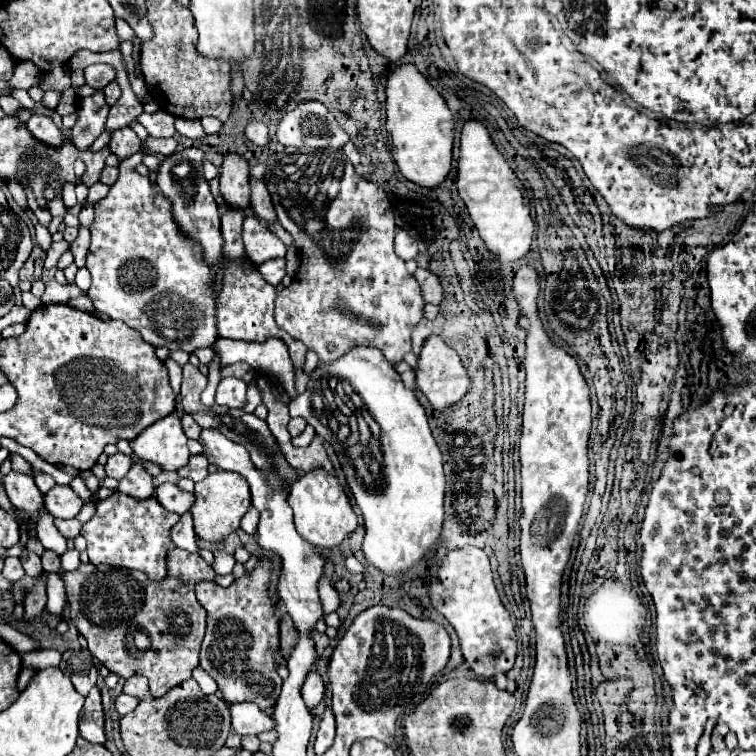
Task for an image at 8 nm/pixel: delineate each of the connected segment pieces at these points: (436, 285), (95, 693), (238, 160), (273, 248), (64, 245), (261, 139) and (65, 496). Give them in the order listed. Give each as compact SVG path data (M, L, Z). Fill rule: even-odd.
M417 269L415 273L415 279L417 283L421 285L421 293L423 293L423 299L427 303L433 303L433 305L441 305L441 299L443 299L443 287L441 287L441 281L439 277L435 277L431 271L427 269Z
M93 687L85 697L83 715L79 719L79 733L83 739L91 743L105 743L103 733L103 709L101 709L101 695L99 689Z
M229 153L221 165L221 195L227 205L245 209L249 207L249 163L237 155Z
M245 217L245 221L243 221L243 241L245 241L245 253L257 265L265 263L267 259L285 257L285 253L287 253L287 247L257 217Z
M65 241L53 242L49 251L47 251L47 256L43 265L43 273L49 270L50 268L56 266L57 261L61 257L61 255L70 249L71 245Z
M251 121L245 129L245 135L251 143L265 147L269 143L269 135L267 135L267 125L263 121Z
M55 485L45 493L45 507L53 517L73 519L79 513L81 505L81 497L77 497L69 485Z

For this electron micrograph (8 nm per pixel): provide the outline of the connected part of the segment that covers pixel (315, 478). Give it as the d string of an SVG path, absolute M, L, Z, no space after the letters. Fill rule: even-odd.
M325 469L311 471L311 473L305 473L303 477L299 477L295 481L295 485L291 487L287 503L293 509L297 533L307 543L311 543L315 547L321 547L321 549L335 547L349 533L353 533L355 527L357 527L357 517L355 517L355 513L353 513L353 509L349 505L349 499L345 495L343 487L339 485L337 477L333 477Z

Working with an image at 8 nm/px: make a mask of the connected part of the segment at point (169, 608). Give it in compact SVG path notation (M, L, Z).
M173 547L167 553L167 577L163 581L149 581L141 571L109 565L95 567L91 563L83 565L83 571L61 573L61 577L71 607L71 623L87 639L91 655L97 657L109 671L117 673L123 679L131 675L147 677L153 695L163 695L171 687L177 687L179 683L191 679L191 671L199 665L199 649L205 635L207 617L203 605L197 603L195 583L215 577L215 571L199 553L189 553L185 549Z

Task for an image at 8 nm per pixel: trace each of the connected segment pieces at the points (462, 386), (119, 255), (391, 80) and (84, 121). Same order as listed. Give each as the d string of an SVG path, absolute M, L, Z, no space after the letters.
M431 335L421 349L419 361L417 361L417 389L429 399L431 407L437 411L445 411L457 401L465 397L465 393L471 389L471 377L467 375L467 369L463 361L459 359L457 351L453 351L439 335Z
M137 151L127 157L119 165L119 179L111 187L109 195L93 205L95 221L91 225L91 247L87 253L87 269L93 283L87 295L99 313L125 321L153 347L183 349L193 353L197 347L211 347L217 339L213 281L207 265L199 257L199 247L179 235L179 229L171 219L171 201L163 199L159 187L151 184L150 176L135 171L143 157L145 151Z
M399 65L387 77L387 133L391 139L391 155L405 179L421 187L437 187L451 169L451 149L455 137L453 115L445 99L435 91L429 79L413 65Z
M97 89L91 97L79 99L75 113L77 121L71 129L71 141L79 151L87 151L91 143L105 131L109 105L105 101L103 89Z

